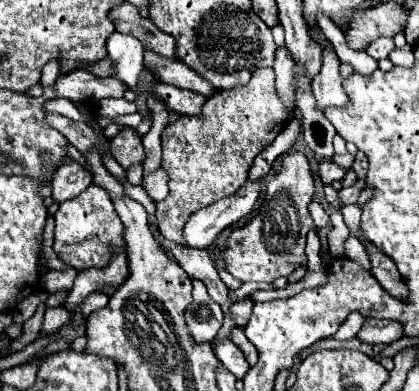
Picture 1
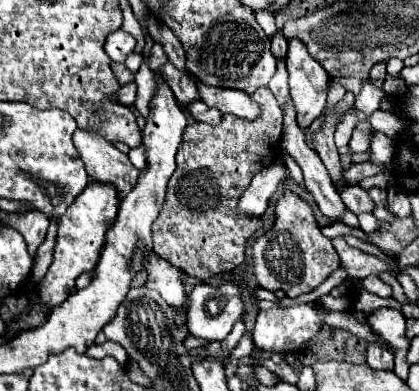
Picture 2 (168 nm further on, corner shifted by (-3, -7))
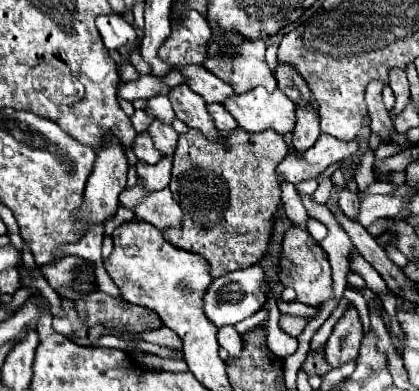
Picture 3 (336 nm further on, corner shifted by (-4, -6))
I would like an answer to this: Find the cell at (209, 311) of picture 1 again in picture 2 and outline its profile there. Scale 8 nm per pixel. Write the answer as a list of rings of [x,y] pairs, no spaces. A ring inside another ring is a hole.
[[[229,281],[221,287],[195,285],[189,297],[187,329],[197,339],[225,339],[243,313],[245,309],[235,283]]]

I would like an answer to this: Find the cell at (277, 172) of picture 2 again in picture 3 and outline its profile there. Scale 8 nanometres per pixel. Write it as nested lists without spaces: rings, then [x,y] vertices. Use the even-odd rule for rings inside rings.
[[[320,134],[320,138],[316,140],[316,144],[296,156],[296,154],[288,154],[276,168],[276,174],[278,178],[282,180],[288,180],[288,182],[302,182],[302,180],[308,180],[308,178],[316,178],[320,172],[324,172],[330,164],[336,164],[336,162],[344,162],[348,158],[352,158],[356,152],[358,152],[358,142],[356,140],[350,140],[350,142],[344,142],[344,140],[338,140],[330,134]]]

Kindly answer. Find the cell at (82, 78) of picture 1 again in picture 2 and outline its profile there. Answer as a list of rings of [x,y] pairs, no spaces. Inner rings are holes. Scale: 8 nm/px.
[[[127,83],[127,85],[121,85],[119,91],[113,95],[113,99],[121,105],[127,105],[131,107],[135,103],[135,95],[137,95],[137,85],[135,83]]]

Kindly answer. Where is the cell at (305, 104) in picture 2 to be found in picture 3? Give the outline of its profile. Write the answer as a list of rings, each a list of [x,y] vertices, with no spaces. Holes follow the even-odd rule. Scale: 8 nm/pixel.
[[[312,102],[312,110],[296,110],[296,128],[292,132],[292,146],[296,154],[306,152],[314,146],[320,136],[320,122],[318,122],[318,104]]]

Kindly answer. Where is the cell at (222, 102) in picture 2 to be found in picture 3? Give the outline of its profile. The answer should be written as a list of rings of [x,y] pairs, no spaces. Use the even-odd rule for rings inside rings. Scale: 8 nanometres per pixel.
[[[254,88],[248,94],[228,98],[224,108],[246,132],[274,130],[278,134],[288,134],[294,130],[296,104],[278,88],[274,92]]]

